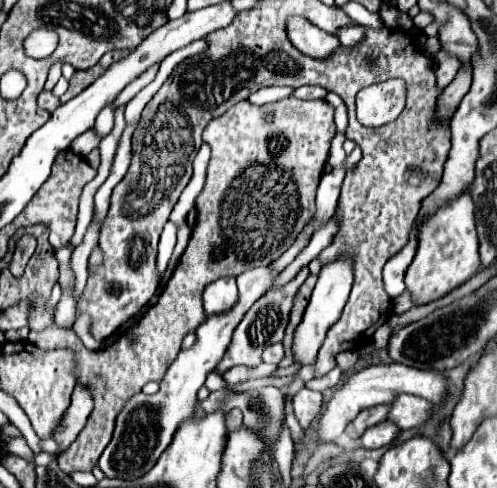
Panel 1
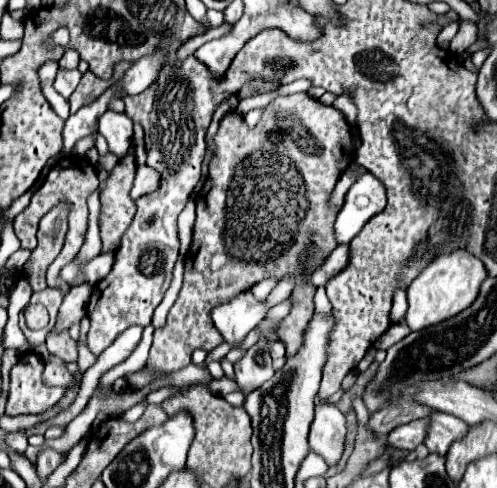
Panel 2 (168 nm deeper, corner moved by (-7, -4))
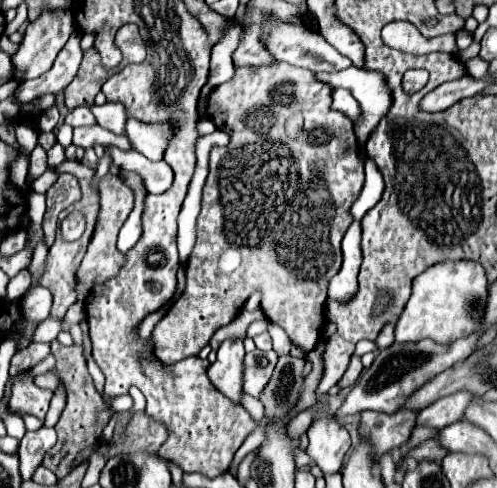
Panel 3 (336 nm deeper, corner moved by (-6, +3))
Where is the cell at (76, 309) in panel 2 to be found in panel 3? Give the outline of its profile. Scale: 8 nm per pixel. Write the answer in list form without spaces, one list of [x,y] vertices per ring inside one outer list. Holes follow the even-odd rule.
[[[49,317],[47,321],[43,321],[43,323],[37,327],[37,331],[35,331],[35,335],[33,335],[33,341],[49,343],[49,341],[57,339],[57,335],[59,335],[59,331],[61,331],[61,323],[63,323],[63,321]]]

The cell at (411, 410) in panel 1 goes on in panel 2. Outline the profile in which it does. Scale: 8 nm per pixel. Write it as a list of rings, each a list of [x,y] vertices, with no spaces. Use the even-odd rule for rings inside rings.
[[[432,412],[428,416],[428,430],[426,430],[424,444],[428,446],[430,452],[444,456],[450,444],[462,438],[466,430],[468,430],[468,424],[464,424],[464,420],[446,412]]]

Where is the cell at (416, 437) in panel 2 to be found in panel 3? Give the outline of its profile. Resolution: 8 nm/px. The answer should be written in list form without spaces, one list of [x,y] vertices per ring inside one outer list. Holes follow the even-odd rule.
[[[459,391],[451,397],[443,397],[435,403],[431,403],[427,409],[421,409],[417,415],[417,425],[427,425],[435,429],[443,429],[451,425],[451,421],[461,421],[467,405],[471,403],[471,397],[475,397],[471,391]]]

